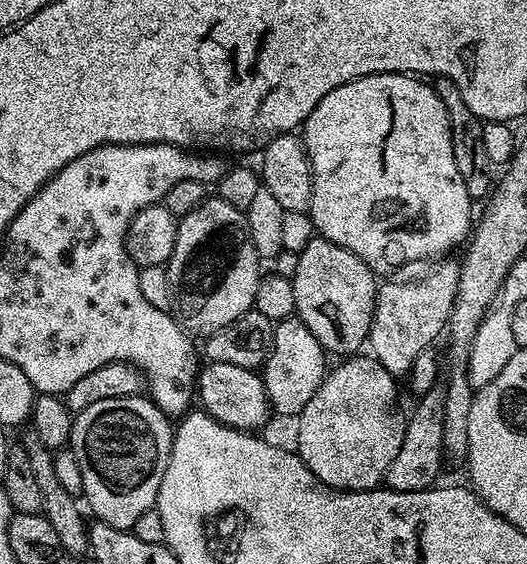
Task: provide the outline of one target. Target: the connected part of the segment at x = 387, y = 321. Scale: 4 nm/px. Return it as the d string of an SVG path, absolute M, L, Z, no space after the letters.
M439 260L432 270L420 278L407 278L404 282L387 282L375 291L375 315L369 339L370 353L390 374L410 375L417 356L432 345L435 337L442 335L457 296L459 283L459 262Z

